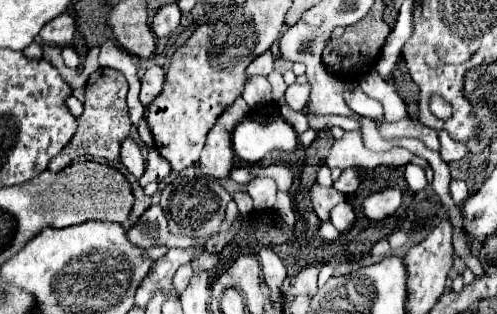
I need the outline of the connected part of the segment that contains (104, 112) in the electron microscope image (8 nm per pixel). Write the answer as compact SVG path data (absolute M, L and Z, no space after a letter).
M98 68L86 84L86 100L84 100L84 114L78 118L78 132L74 138L62 148L58 156L50 160L48 170L60 172L68 164L72 164L74 158L90 154L90 156L100 156L112 162L118 162L118 152L122 140L130 134L132 122L128 116L128 106L126 106L126 92L128 92L128 82L122 72L114 68Z

